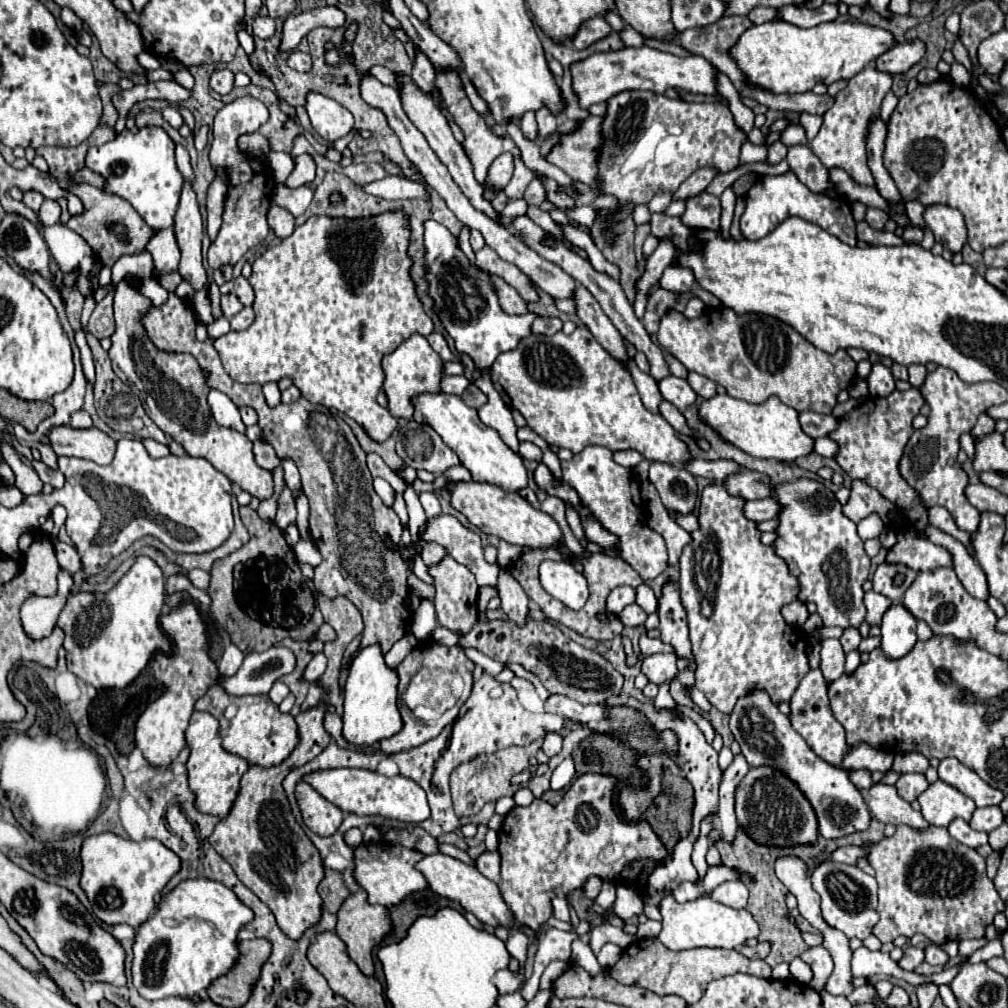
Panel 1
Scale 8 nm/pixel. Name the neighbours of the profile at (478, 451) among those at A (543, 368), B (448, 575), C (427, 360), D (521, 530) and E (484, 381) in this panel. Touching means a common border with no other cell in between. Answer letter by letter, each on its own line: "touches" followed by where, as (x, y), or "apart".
A: apart
B: apart
C: touches (416, 396)
D: touches (495, 485)
E: touches (495, 433)

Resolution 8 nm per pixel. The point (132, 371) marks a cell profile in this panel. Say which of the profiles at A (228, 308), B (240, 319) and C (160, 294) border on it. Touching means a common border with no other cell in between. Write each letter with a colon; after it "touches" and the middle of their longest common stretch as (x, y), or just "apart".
A: apart
B: apart
C: touches (144, 296)

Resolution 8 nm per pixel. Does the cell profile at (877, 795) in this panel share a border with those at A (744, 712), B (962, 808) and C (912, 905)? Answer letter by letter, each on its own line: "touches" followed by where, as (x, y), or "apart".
A: touches (866, 803)
B: touches (924, 818)
C: touches (912, 827)

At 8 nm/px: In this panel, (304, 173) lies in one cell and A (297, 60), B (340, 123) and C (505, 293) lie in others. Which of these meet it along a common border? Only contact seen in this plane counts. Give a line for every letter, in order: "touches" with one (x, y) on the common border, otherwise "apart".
A: apart
B: apart
C: apart

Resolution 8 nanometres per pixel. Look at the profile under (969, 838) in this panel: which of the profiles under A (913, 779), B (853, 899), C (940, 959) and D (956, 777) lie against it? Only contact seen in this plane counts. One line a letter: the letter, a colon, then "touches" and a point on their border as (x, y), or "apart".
A: apart
B: apart
C: apart
D: apart

